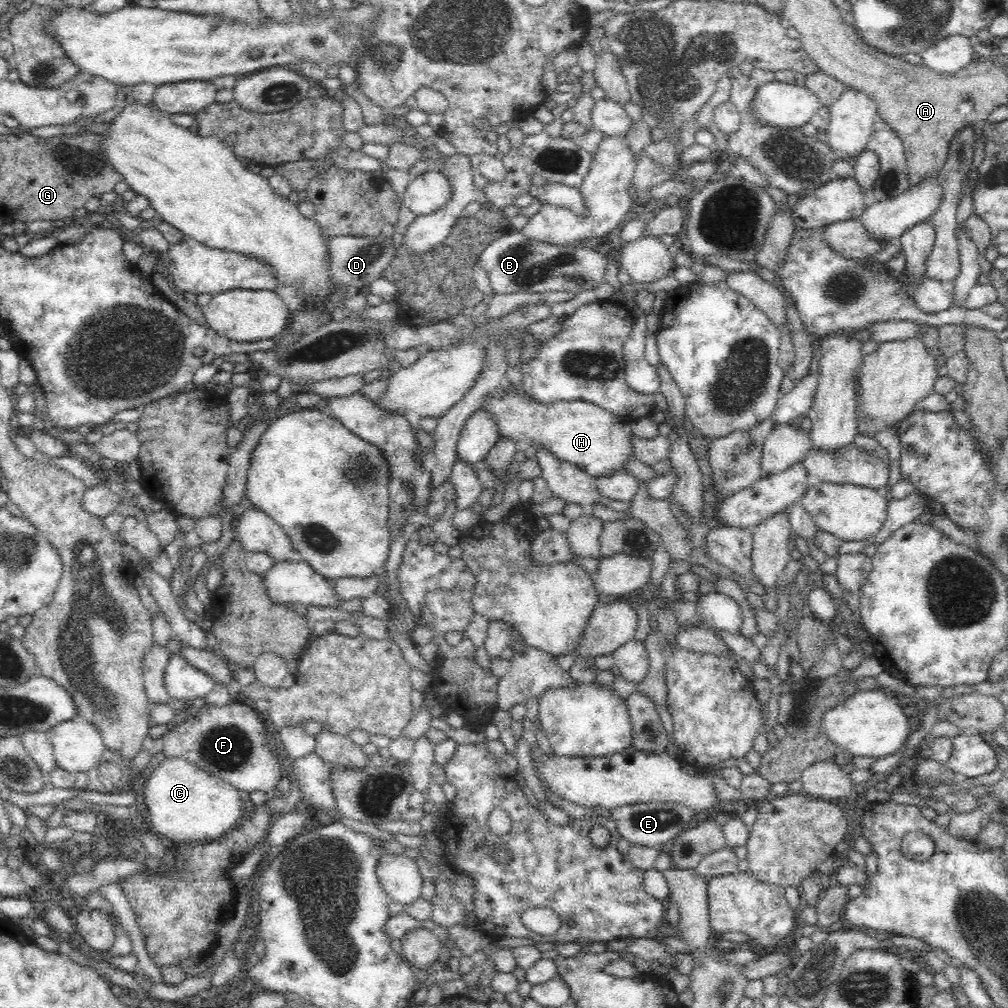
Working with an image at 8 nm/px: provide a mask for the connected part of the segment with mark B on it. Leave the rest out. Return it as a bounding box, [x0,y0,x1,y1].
[479,230,606,294]

